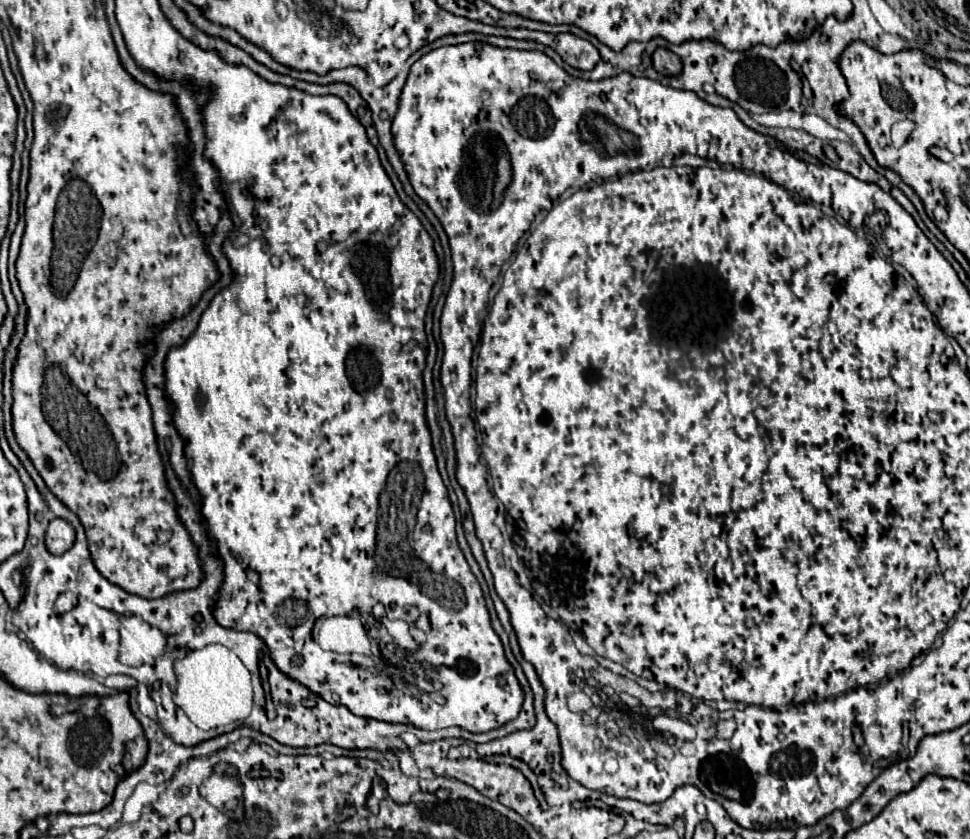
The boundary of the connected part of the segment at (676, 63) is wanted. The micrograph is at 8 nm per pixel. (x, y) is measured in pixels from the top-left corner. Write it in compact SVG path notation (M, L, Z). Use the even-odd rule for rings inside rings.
M656 49L652 55L652 61L654 61L656 71L666 75L666 77L676 77L682 73L680 57L668 49Z

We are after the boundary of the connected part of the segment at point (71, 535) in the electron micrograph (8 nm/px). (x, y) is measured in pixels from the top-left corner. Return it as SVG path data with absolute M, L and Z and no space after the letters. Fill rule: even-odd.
M64 519L50 521L46 531L46 547L50 553L62 555L74 545L74 541L76 541L76 529L68 521Z

